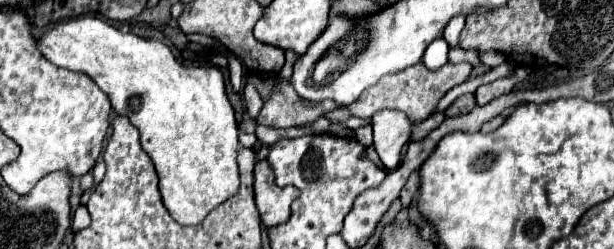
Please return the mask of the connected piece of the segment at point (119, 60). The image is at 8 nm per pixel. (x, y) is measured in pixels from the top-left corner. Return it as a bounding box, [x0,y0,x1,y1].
[39,16,239,224]

